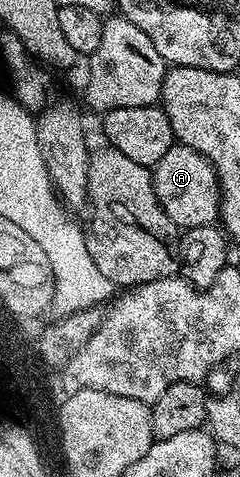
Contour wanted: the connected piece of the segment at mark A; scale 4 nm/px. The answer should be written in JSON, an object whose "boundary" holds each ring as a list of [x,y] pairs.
{"boundary":[[[175,143],[166,152],[164,159],[153,165],[152,172],[156,199],[160,199],[164,215],[168,215],[168,219],[172,219],[172,223],[177,225],[179,230],[213,226],[219,220],[222,211],[222,189],[218,186],[218,176],[212,163],[208,163],[204,155],[192,151],[192,147]]]}

